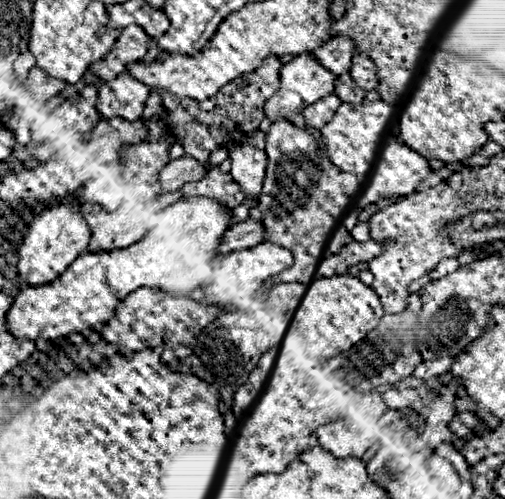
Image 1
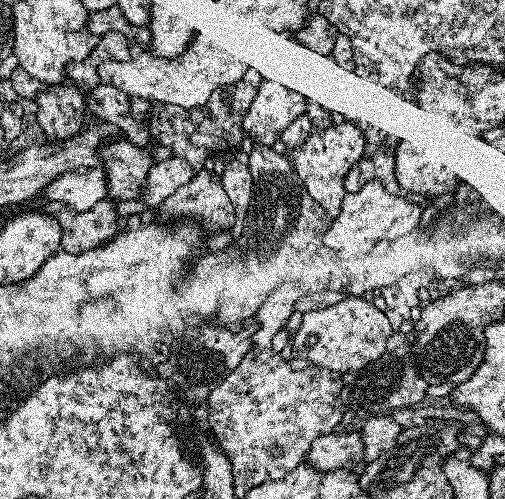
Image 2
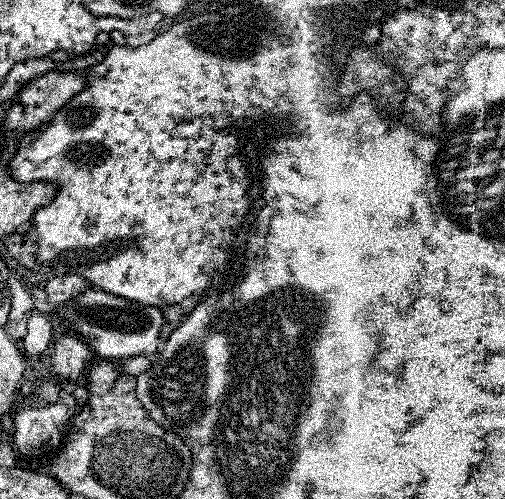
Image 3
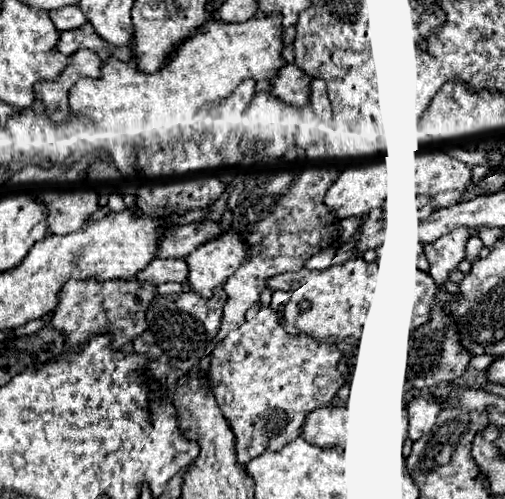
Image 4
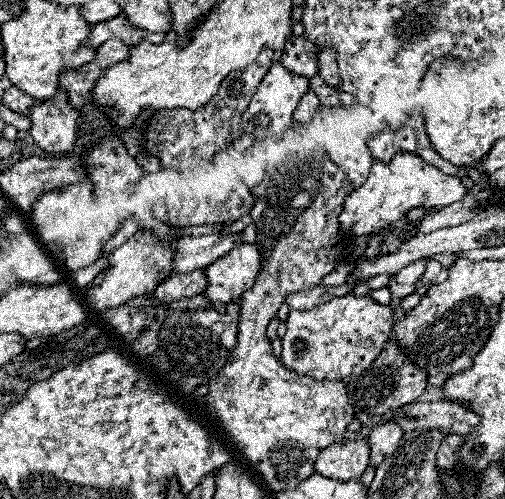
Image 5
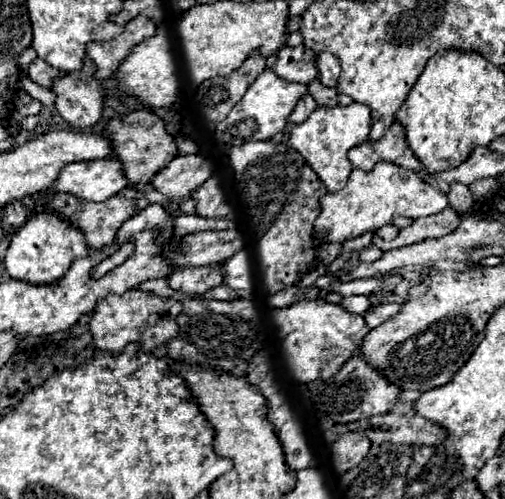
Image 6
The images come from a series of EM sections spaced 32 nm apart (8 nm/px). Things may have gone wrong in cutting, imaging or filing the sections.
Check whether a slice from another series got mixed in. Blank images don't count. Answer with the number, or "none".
3

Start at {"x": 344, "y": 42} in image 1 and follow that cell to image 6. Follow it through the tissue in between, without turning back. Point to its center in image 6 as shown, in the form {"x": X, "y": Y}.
{"x": 298, "y": 64}

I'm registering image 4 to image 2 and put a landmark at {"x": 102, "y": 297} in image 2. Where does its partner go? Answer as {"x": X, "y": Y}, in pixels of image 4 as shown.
{"x": 91, "y": 271}

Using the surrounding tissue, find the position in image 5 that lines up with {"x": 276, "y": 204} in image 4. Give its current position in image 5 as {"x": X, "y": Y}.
{"x": 295, "y": 220}

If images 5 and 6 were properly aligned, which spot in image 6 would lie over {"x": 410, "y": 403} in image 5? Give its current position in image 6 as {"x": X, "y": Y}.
{"x": 383, "y": 414}

